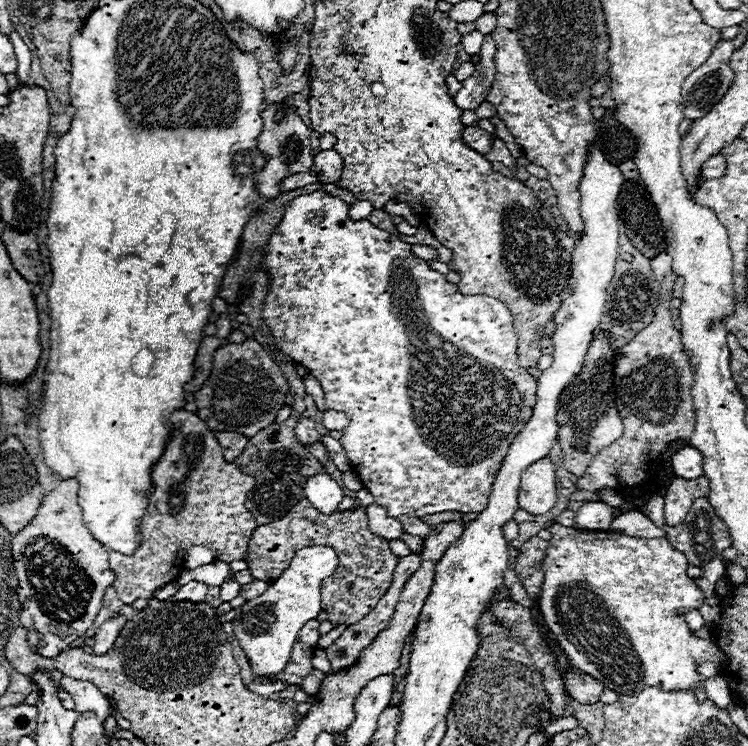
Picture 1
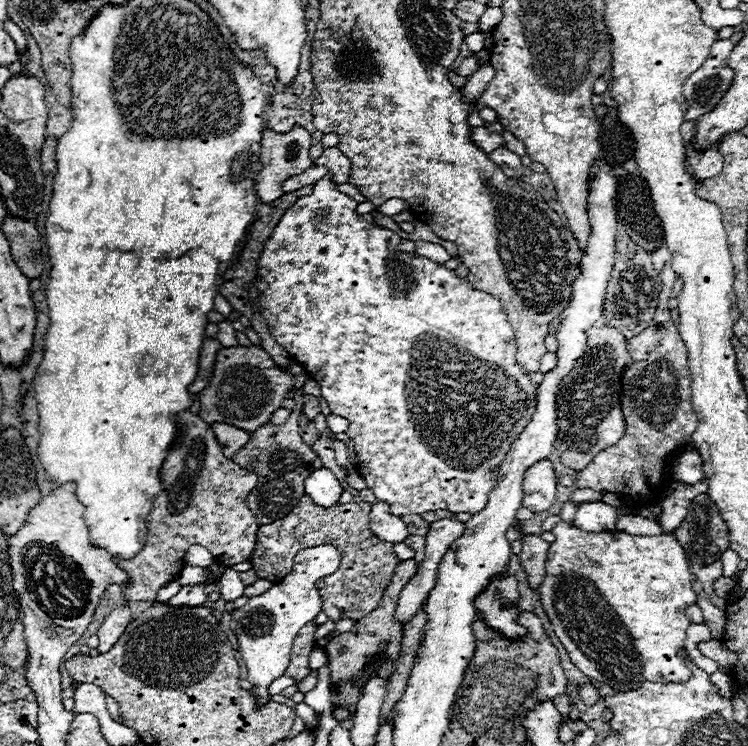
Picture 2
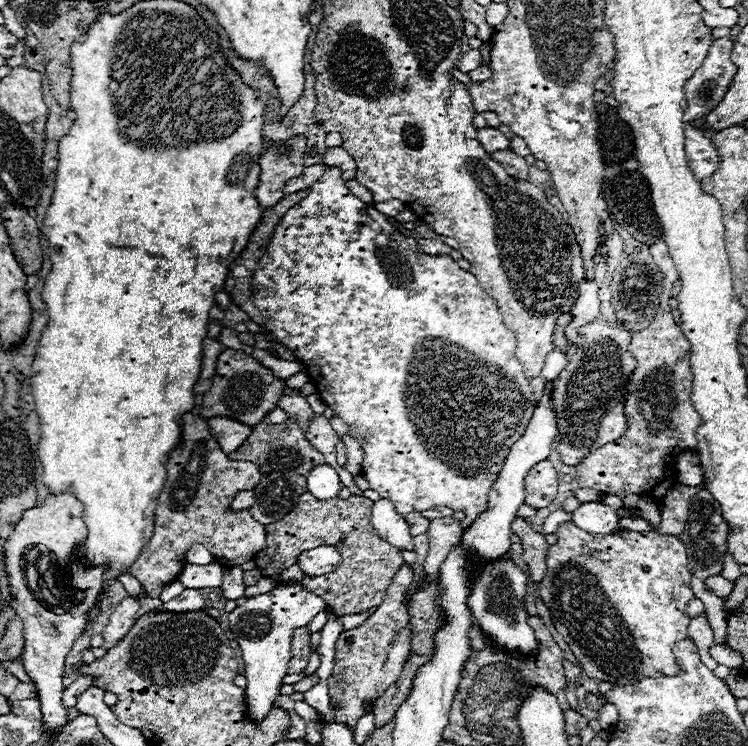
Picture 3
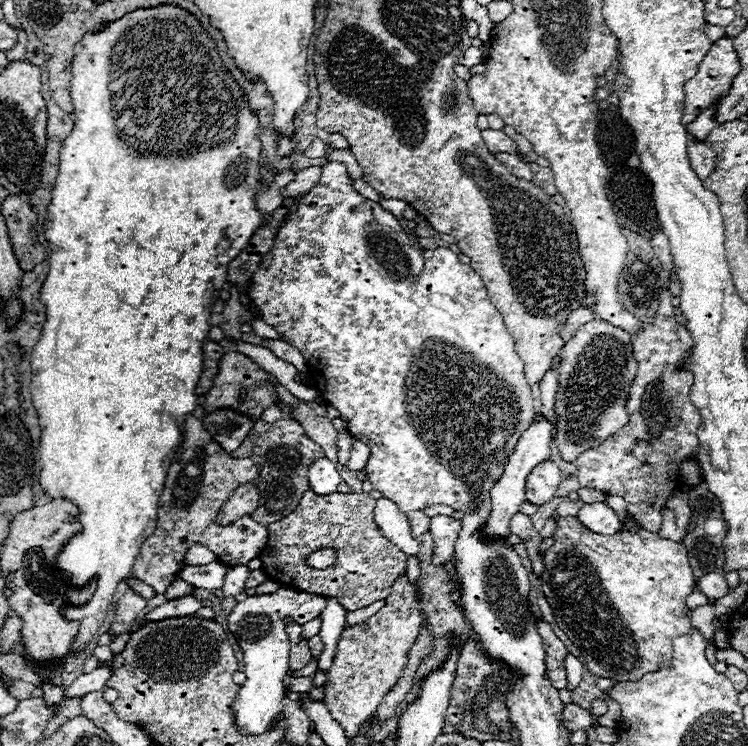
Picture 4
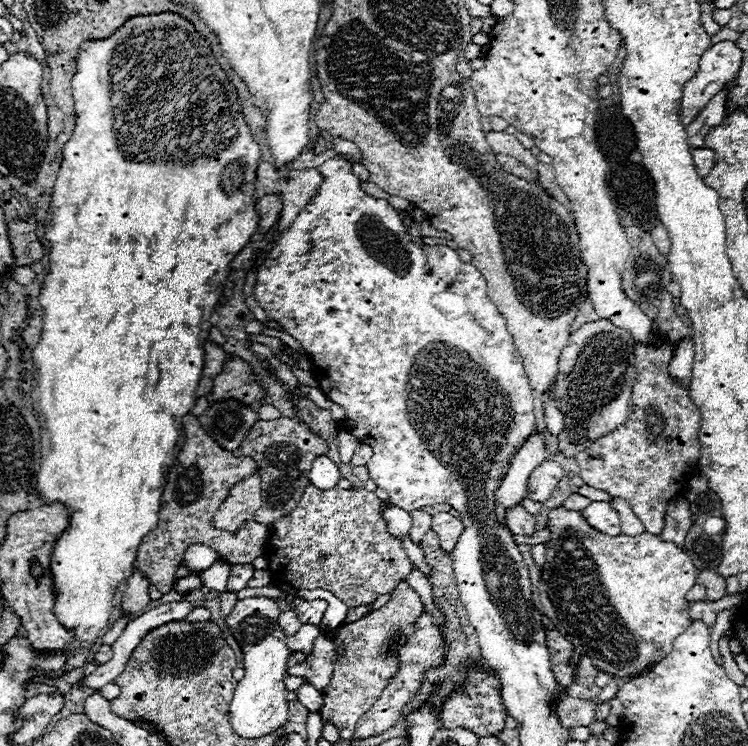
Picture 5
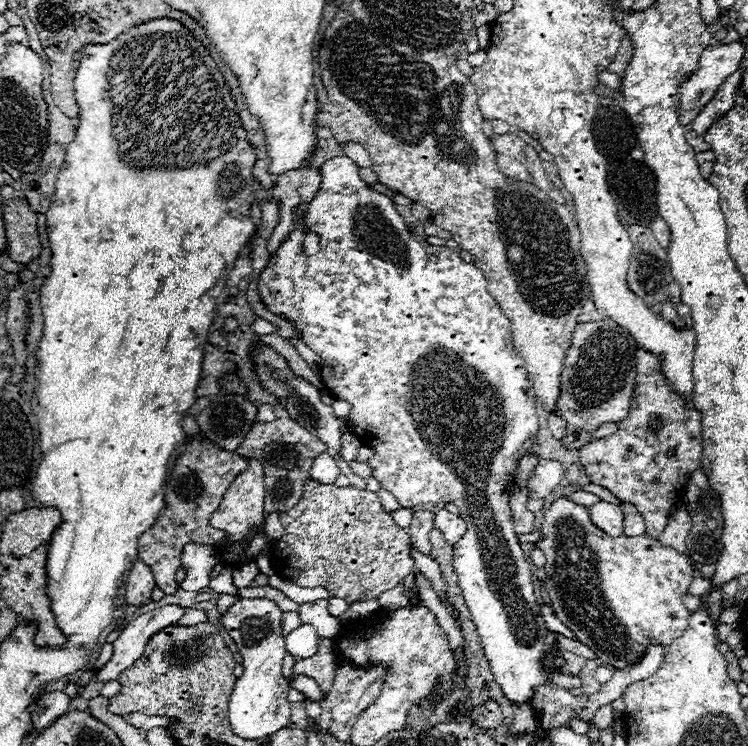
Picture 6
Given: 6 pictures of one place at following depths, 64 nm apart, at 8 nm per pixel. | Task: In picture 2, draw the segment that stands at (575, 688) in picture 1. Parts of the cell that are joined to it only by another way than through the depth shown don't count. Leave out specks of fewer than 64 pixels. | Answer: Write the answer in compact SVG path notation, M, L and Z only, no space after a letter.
M582 684L578 688L578 694L580 694L580 700L586 704L586 706L592 706L600 700L600 694L598 694L598 686L596 684Z

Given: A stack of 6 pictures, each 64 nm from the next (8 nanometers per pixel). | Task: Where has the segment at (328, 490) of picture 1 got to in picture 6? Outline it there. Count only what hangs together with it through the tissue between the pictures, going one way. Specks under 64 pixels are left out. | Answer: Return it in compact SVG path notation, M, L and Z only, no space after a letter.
M328 454L316 456L316 460L312 462L312 472L310 472L312 480L316 480L318 484L334 484L338 476L340 476L340 470L332 456Z

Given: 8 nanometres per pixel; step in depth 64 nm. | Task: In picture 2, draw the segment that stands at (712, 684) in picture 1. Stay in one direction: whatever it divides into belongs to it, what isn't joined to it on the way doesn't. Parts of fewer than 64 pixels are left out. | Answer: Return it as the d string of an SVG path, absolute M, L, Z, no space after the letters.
M720 668L718 672L714 672L714 674L710 676L710 680L712 680L712 684L718 688L718 692L720 692L724 698L732 698L732 692L730 692L730 678L728 678L728 674L726 674L724 668Z

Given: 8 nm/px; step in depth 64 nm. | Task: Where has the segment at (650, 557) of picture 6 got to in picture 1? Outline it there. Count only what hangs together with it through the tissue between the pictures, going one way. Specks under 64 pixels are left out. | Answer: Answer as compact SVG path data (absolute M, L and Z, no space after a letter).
M552 524L550 528L552 538L548 540L548 548L546 548L546 558L542 562L542 568L546 572L544 584L542 584L542 596L540 596L540 610L544 616L546 626L550 628L550 632L556 636L560 648L566 652L570 664L582 672L588 672L590 676L596 676L600 682L604 682L604 686L608 690L614 690L618 694L636 694L640 692L644 686L660 686L664 692L674 692L674 690L690 690L696 688L696 700L704 702L706 700L706 690L704 690L704 680L700 678L700 674L696 672L696 666L710 660L710 662L718 662L718 660L726 660L724 652L720 652L716 648L716 644L712 640L702 640L692 636L690 628L686 626L686 612L690 610L698 610L704 604L704 594L702 590L688 580L686 576L686 568L688 568L688 560L682 552L674 550L670 546L670 542L666 538L634 538L634 536L626 536L622 532L598 532L598 530L590 530L590 532L580 532L574 528L566 528L560 524Z

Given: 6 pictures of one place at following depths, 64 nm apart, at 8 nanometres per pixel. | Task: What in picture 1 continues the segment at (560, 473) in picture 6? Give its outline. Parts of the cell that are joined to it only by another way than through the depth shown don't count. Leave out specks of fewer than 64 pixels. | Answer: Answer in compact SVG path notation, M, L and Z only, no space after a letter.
M546 456L544 460L538 460L536 464L528 466L522 472L522 484L518 494L518 508L526 510L528 514L540 516L554 508L556 504L556 466Z

